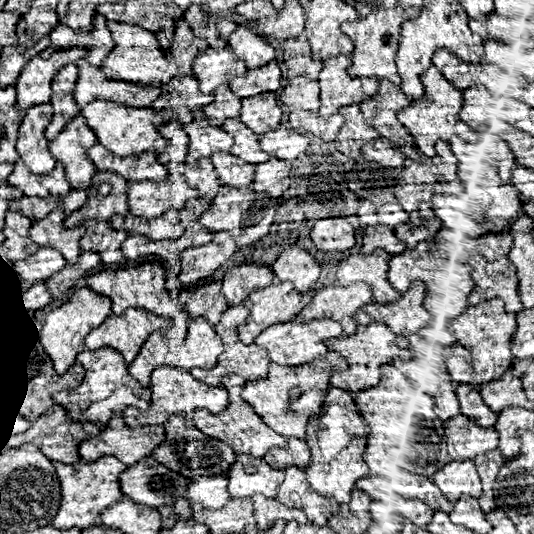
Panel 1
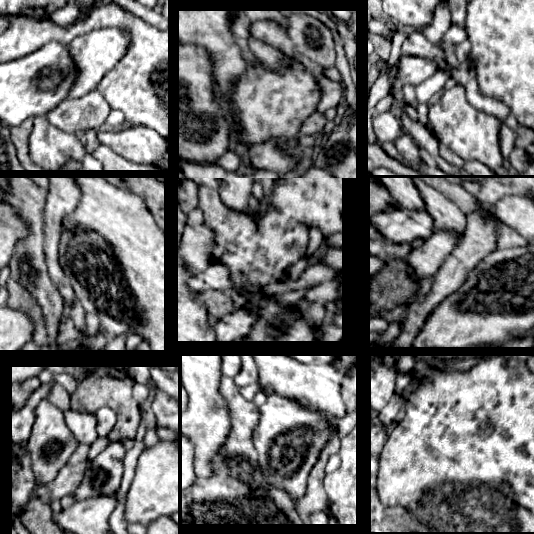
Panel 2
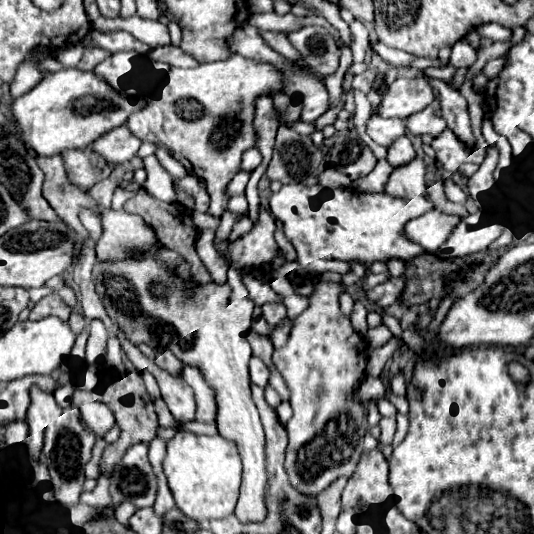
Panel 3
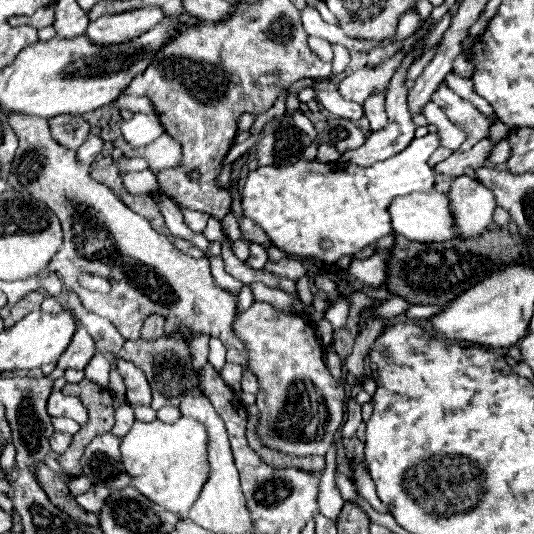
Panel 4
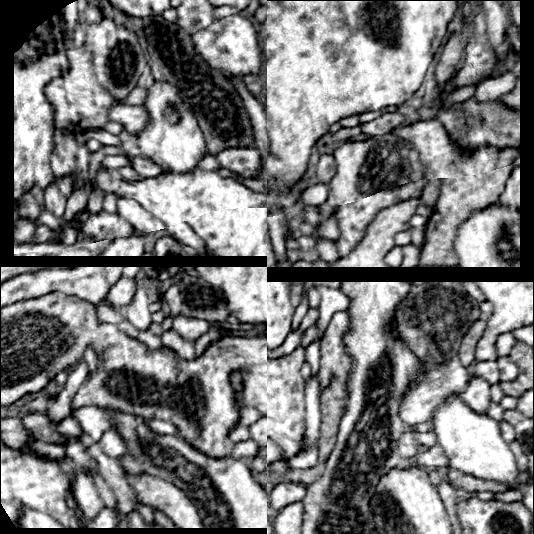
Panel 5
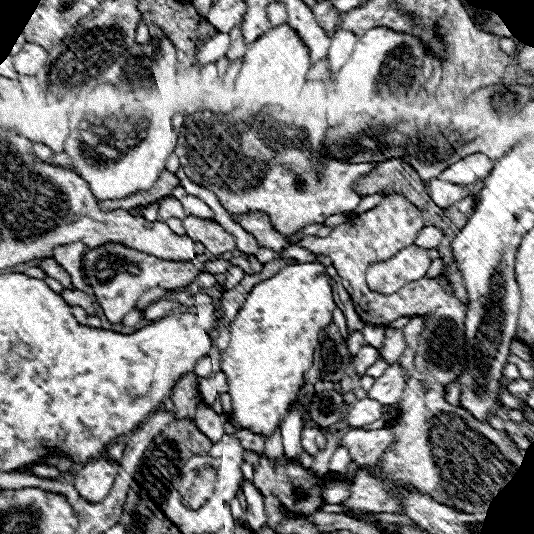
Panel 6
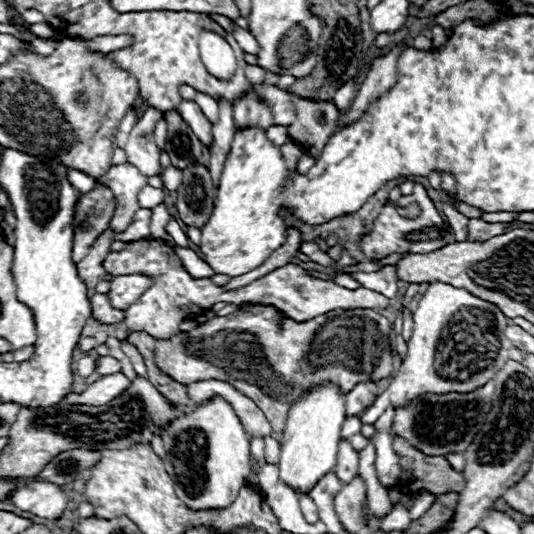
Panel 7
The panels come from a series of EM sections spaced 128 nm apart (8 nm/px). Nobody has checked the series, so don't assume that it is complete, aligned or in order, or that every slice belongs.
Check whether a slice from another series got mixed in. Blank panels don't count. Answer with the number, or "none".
1

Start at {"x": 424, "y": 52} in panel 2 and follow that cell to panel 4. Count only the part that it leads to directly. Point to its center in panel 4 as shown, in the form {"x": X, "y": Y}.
{"x": 462, "y": 114}

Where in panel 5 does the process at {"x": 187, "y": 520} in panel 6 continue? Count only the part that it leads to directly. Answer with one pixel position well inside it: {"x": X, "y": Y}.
{"x": 178, "y": 147}

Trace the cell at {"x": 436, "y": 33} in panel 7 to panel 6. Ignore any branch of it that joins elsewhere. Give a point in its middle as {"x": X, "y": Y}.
{"x": 44, "y": 470}

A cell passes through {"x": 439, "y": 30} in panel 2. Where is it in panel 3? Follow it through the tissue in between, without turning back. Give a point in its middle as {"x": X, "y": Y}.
{"x": 397, "y": 58}

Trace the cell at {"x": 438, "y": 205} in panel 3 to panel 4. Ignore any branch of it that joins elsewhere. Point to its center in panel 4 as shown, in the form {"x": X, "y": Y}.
{"x": 383, "y": 145}

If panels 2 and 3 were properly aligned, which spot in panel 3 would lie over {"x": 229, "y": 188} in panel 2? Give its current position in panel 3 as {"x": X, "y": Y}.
{"x": 248, "y": 218}

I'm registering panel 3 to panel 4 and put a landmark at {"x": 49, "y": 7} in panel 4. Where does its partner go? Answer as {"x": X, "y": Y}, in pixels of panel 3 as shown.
{"x": 71, "y": 37}

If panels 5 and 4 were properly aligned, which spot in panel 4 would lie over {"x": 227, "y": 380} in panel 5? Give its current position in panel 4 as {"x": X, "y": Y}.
{"x": 215, "y": 129}

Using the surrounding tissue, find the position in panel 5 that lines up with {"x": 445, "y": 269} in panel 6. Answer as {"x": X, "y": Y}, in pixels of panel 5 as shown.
{"x": 211, "y": 426}

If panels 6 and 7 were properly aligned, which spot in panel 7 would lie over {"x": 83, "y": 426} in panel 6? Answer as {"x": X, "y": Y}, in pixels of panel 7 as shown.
{"x": 413, "y": 74}

